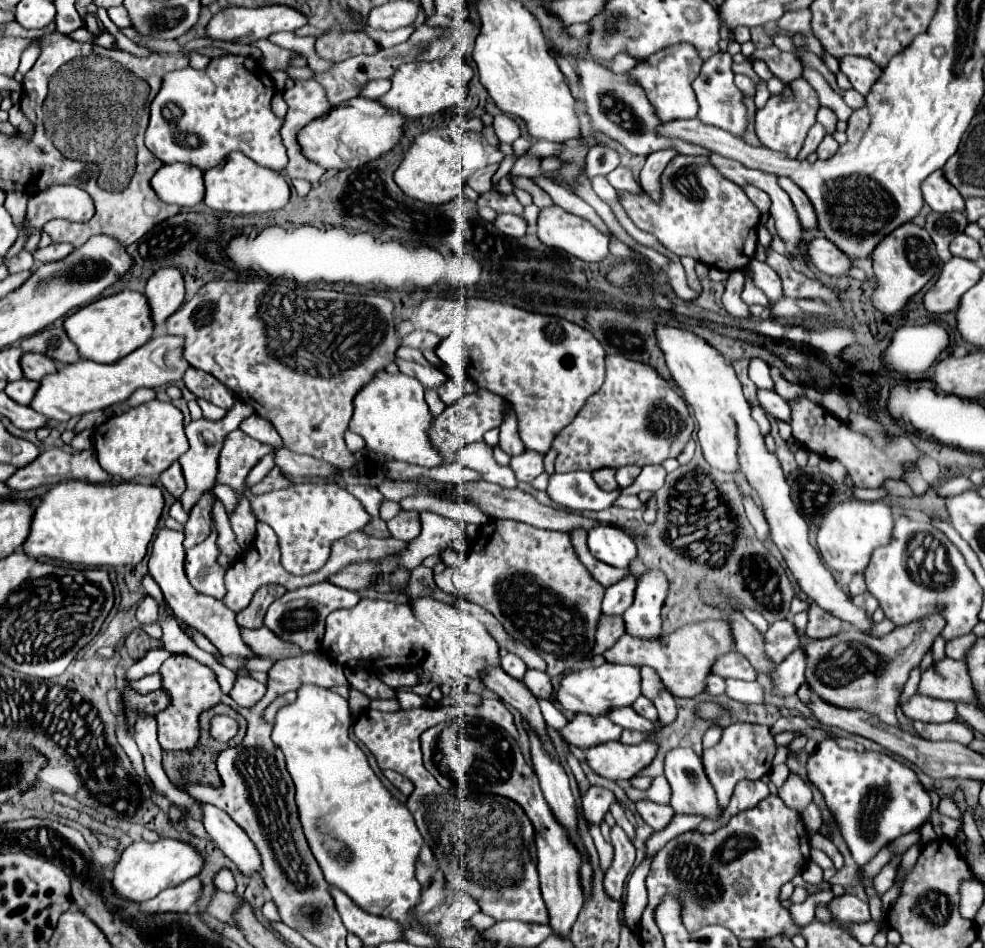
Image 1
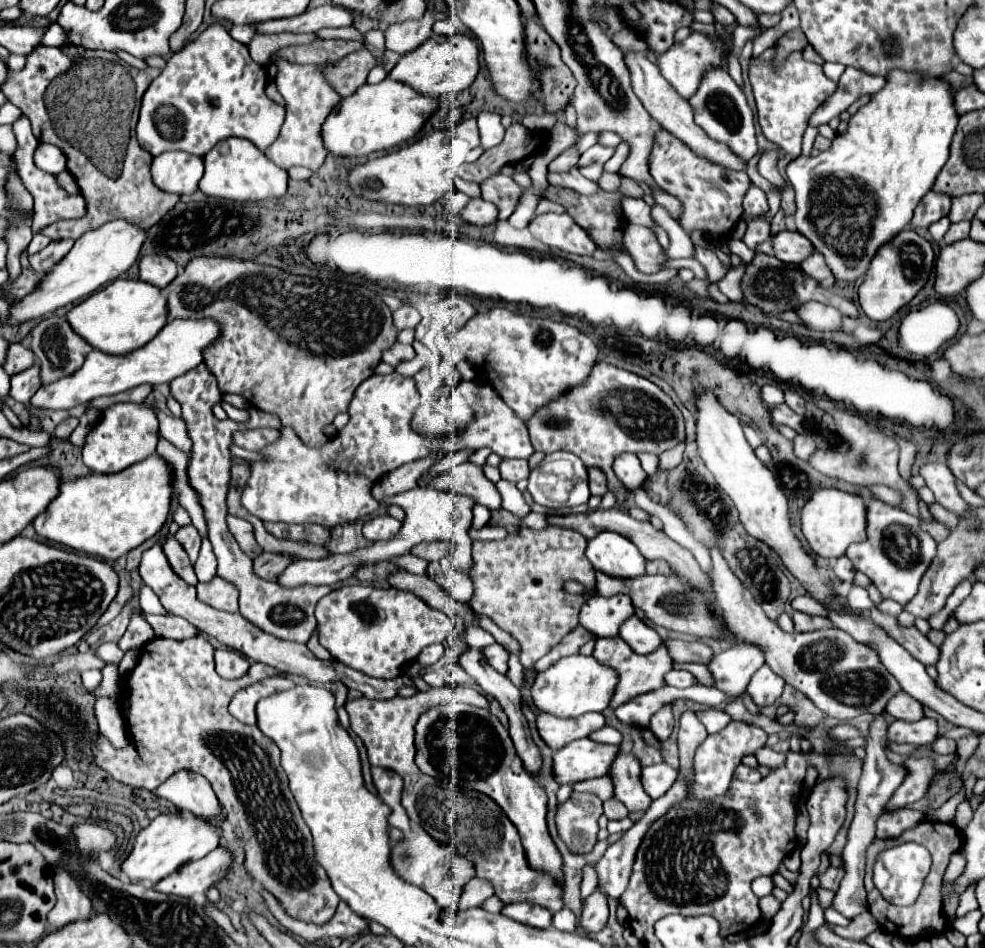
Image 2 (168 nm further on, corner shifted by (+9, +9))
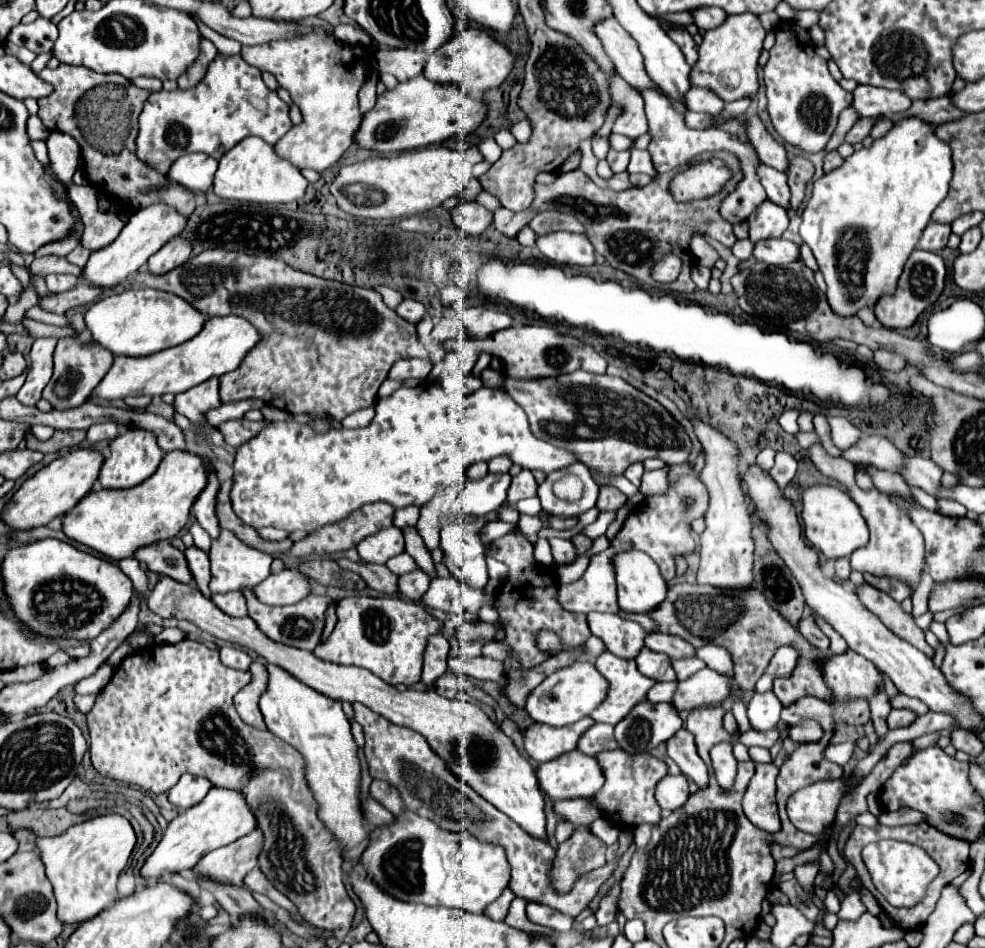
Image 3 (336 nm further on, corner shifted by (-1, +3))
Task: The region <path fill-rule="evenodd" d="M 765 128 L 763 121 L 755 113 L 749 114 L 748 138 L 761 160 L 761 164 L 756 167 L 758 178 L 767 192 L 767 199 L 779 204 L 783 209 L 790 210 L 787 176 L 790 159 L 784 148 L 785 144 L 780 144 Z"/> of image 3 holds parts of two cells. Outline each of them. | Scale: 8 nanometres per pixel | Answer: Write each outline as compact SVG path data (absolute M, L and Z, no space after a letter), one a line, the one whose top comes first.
M755 113L749 114L748 138L752 141L759 160L781 173L787 173L790 159L784 148L785 144L780 144L765 128L763 121Z
M763 163L757 165L756 171L761 185L767 192L767 199L779 204L783 209L790 210L790 188L787 173L781 173Z

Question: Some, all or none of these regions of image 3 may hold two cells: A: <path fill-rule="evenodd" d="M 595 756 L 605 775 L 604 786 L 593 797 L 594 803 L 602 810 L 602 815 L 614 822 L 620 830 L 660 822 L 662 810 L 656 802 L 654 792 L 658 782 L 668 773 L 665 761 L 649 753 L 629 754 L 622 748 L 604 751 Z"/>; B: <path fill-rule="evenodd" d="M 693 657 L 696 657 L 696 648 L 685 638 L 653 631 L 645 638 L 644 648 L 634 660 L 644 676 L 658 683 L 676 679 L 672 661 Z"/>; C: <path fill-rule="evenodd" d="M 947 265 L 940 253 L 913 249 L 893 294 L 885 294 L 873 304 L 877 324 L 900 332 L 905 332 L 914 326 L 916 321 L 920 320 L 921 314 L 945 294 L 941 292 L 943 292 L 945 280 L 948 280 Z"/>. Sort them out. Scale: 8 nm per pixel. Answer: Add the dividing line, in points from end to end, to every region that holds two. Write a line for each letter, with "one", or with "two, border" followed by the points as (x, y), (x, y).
A: one
B: two, border (644, 647), (664, 652), (672, 660)
C: one

